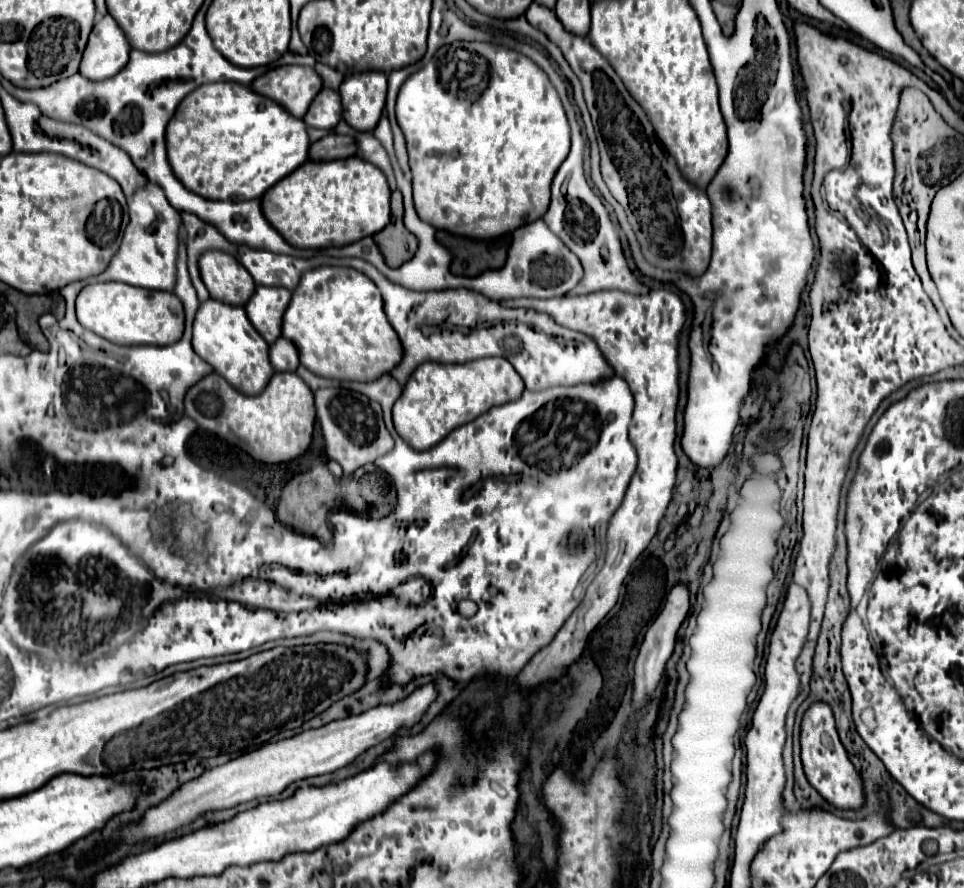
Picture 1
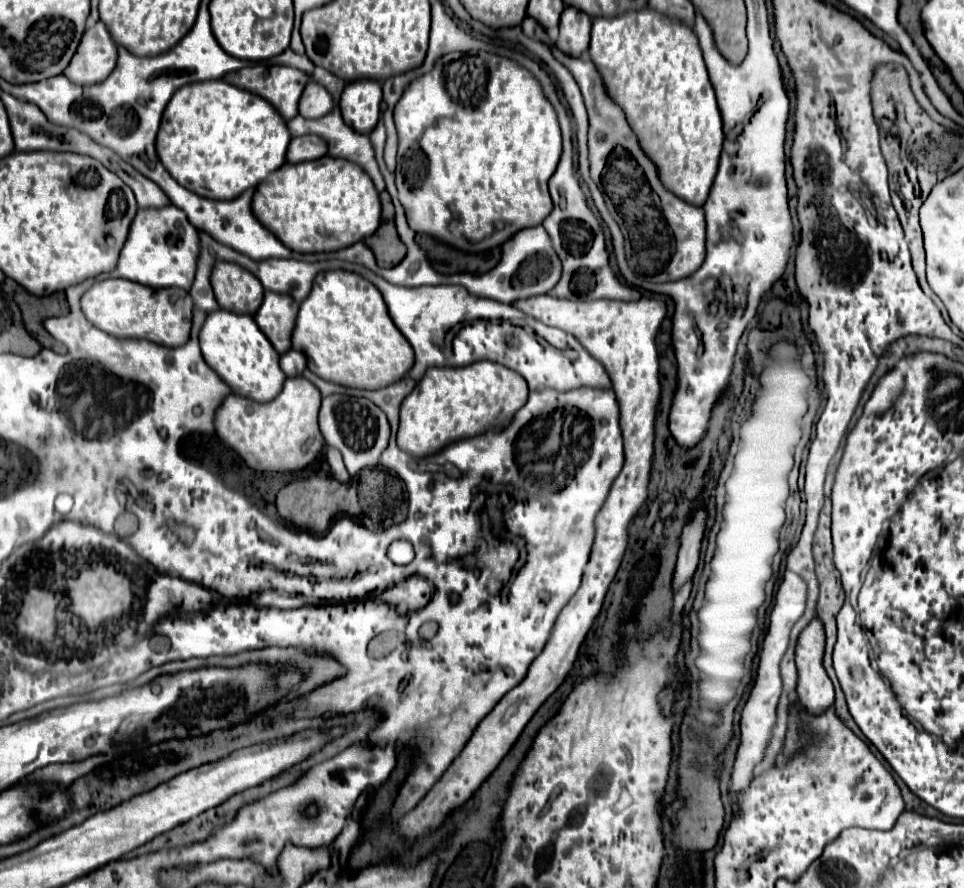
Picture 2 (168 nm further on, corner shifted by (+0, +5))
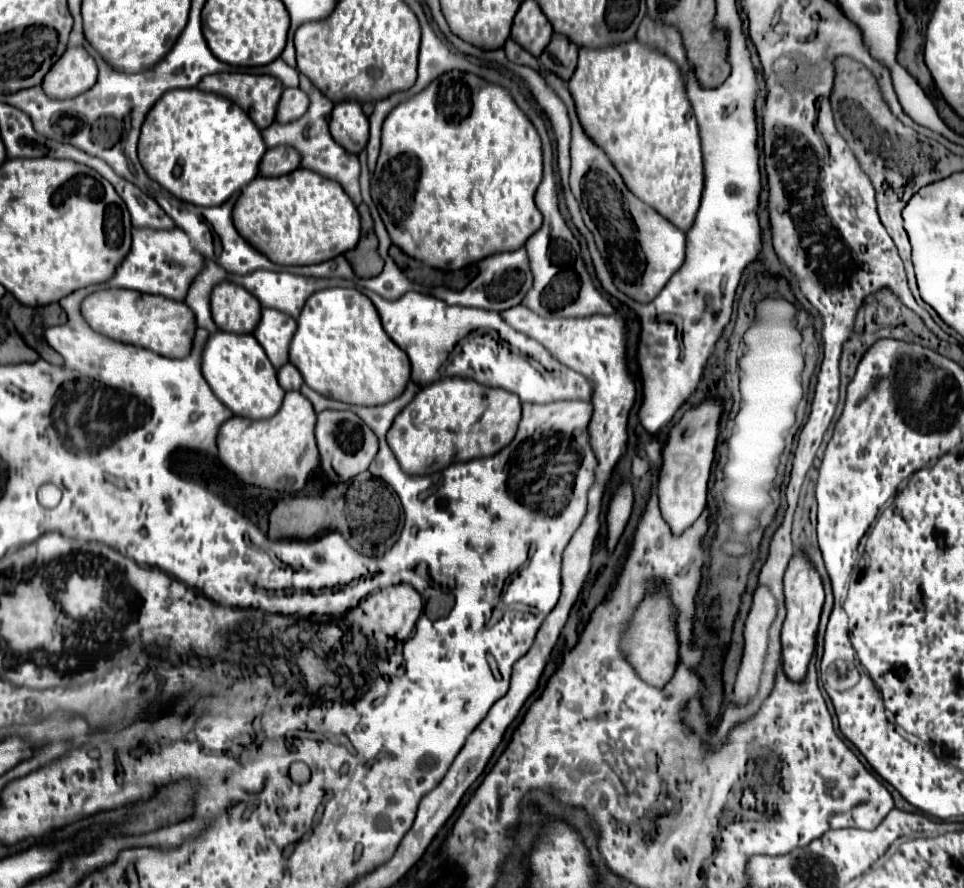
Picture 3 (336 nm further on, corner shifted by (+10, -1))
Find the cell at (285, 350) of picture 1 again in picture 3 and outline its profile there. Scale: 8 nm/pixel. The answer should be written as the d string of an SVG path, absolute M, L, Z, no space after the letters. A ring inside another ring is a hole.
M288 362L278 370L278 382L286 392L290 392L290 390L300 390L300 386L304 384L304 378L298 372L298 368Z

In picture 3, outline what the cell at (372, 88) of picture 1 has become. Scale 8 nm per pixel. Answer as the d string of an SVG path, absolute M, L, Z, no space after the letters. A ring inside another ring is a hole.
M348 100L334 106L330 116L330 134L346 148L350 154L358 154L366 148L368 142L368 118L364 116L358 102Z

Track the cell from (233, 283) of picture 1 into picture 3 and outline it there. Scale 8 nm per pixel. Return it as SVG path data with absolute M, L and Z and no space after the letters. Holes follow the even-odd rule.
M218 284L212 292L212 316L220 330L232 334L252 334L260 322L260 302L236 284Z

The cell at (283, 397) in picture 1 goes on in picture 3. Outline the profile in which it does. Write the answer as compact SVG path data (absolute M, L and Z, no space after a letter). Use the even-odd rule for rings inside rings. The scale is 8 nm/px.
M286 392L280 412L268 420L234 416L224 422L218 434L218 456L222 464L246 484L270 490L298 492L304 488L308 474L320 464L314 426L316 412L310 400L300 392Z

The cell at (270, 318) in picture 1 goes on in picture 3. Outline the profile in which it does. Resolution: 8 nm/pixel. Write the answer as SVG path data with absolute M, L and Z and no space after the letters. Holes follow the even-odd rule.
M272 308L262 310L260 324L254 330L254 338L260 342L260 346L264 348L266 356L272 360L272 366L276 370L288 362L288 348L296 328L298 324L292 316Z

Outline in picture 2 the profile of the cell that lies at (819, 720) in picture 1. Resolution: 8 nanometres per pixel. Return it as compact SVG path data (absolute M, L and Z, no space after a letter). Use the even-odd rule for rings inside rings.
M818 618L806 626L796 646L798 664L798 702L810 716L824 714L834 706L834 688L822 666L824 656L824 628Z

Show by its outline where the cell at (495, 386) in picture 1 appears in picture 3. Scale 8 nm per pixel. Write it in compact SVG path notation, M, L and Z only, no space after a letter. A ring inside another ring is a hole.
M446 378L422 388L396 416L388 430L388 446L406 474L426 476L454 462L494 456L514 440L518 422L520 400L512 392L480 386L466 378Z

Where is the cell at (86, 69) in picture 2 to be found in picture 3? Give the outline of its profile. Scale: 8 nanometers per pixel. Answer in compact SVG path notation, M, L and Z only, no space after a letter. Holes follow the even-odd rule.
M74 46L68 48L58 64L54 64L54 68L50 68L50 72L44 76L42 90L46 96L56 100L74 98L90 90L96 82L96 76L98 68L92 56L82 46Z

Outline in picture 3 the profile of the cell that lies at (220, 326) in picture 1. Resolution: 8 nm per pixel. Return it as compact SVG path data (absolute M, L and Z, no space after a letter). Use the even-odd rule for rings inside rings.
M222 330L212 334L202 354L202 374L216 398L228 406L234 416L242 418L262 420L274 416L286 394L276 380L274 366L252 334L230 334Z

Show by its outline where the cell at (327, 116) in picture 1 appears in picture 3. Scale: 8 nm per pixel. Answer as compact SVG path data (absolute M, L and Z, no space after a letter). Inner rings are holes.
M284 88L276 108L276 122L286 124L304 116L308 108L308 96L300 88Z

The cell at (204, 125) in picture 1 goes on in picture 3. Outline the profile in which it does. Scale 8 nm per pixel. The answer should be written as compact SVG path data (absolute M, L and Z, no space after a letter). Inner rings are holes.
M198 88L168 90L148 112L138 140L138 158L146 174L170 194L198 206L220 206L234 192L250 184L258 176L258 164L264 152L266 144L260 130L254 128L254 122L238 104L212 92L200 92Z

